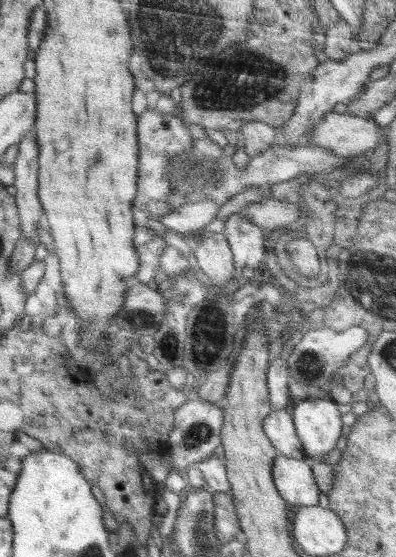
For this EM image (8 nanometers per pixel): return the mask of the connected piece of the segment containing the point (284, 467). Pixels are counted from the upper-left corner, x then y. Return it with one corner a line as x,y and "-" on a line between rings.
279,455
273,459
273,481
279,495
290,504
319,505
321,490
317,488
311,462

